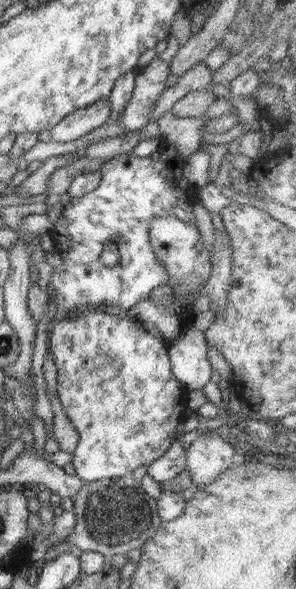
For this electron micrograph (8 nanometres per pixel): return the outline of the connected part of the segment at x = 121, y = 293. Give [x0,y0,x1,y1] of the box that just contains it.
[49,143,196,314]

